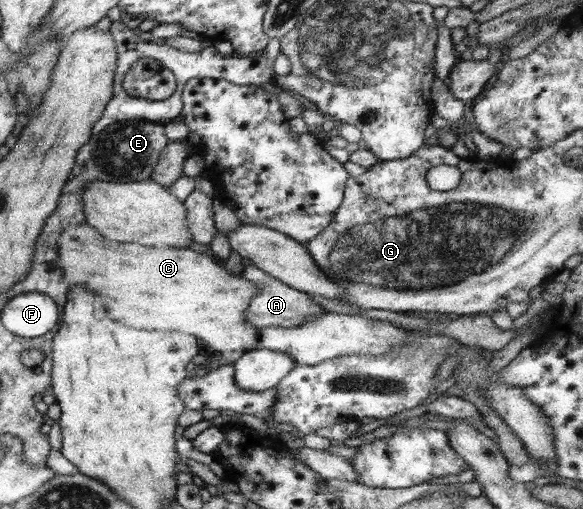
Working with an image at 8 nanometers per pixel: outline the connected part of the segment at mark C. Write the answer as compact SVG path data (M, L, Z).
M89 224L65 226L57 242L57 254L61 262L61 272L65 276L67 288L85 286L101 296L109 318L125 326L137 326L141 330L179 330L217 352L245 352L257 348L261 339L261 329L245 322L245 313L249 309L251 297L259 293L259 288L249 282L242 274L231 274L222 260L205 255L196 247L185 248L147 248L141 244L111 242Z

